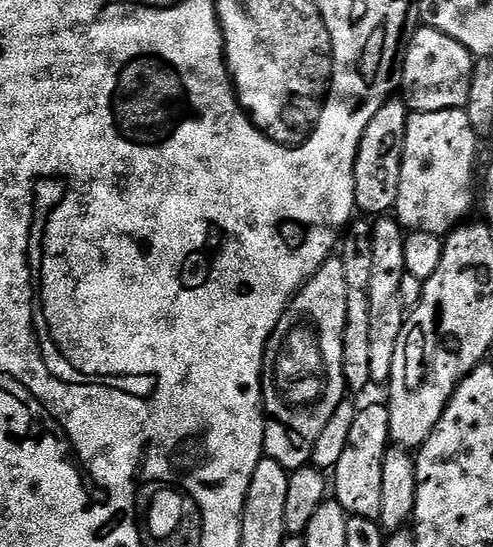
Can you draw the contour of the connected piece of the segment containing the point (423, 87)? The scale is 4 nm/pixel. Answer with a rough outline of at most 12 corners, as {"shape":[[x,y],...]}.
{"shape":[[415,28],[401,92],[413,112],[465,109],[476,58]]}

